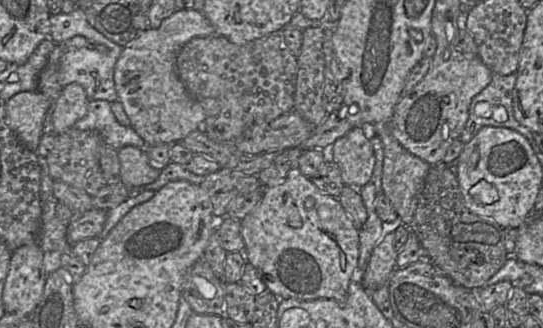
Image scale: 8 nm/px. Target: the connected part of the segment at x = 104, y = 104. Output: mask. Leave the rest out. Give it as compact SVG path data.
M90 100L86 115L74 127L81 131L98 131L103 143L117 151L124 146L146 148L144 139L131 126L124 126L117 120L111 104L106 100Z

